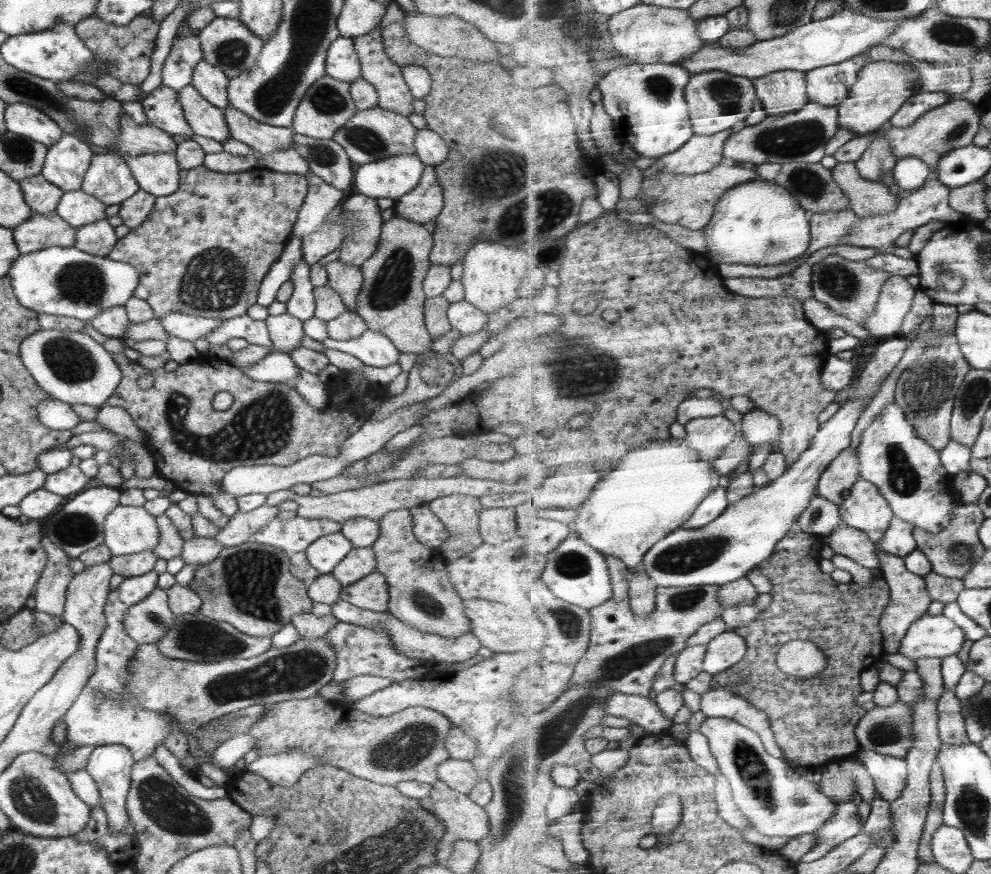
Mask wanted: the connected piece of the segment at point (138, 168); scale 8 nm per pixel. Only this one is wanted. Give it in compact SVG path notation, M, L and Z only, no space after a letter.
M175 150L140 156L126 156L122 152L119 154L128 163L138 186L144 192L163 197L172 194L179 187L181 170Z

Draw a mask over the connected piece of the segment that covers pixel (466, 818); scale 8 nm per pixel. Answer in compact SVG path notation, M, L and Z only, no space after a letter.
M438 780L429 797L432 800L431 813L445 824L448 838L478 843L488 836L490 824L485 808L475 804L467 794Z

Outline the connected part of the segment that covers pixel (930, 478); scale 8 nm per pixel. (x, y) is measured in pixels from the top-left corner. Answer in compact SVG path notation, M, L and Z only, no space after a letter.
M894 402L875 417L863 432L858 449L862 479L879 485L880 491L891 501L896 516L928 530L930 534L940 534L952 524L956 508L964 502L959 500L952 475L944 467L943 452L919 435L898 404Z

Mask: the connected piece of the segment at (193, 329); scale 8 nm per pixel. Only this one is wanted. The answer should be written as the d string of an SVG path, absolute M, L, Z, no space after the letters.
M172 311L158 320L168 335L190 342L194 342L198 338L206 338L222 322L222 320L218 321L214 318L199 317L178 311Z

